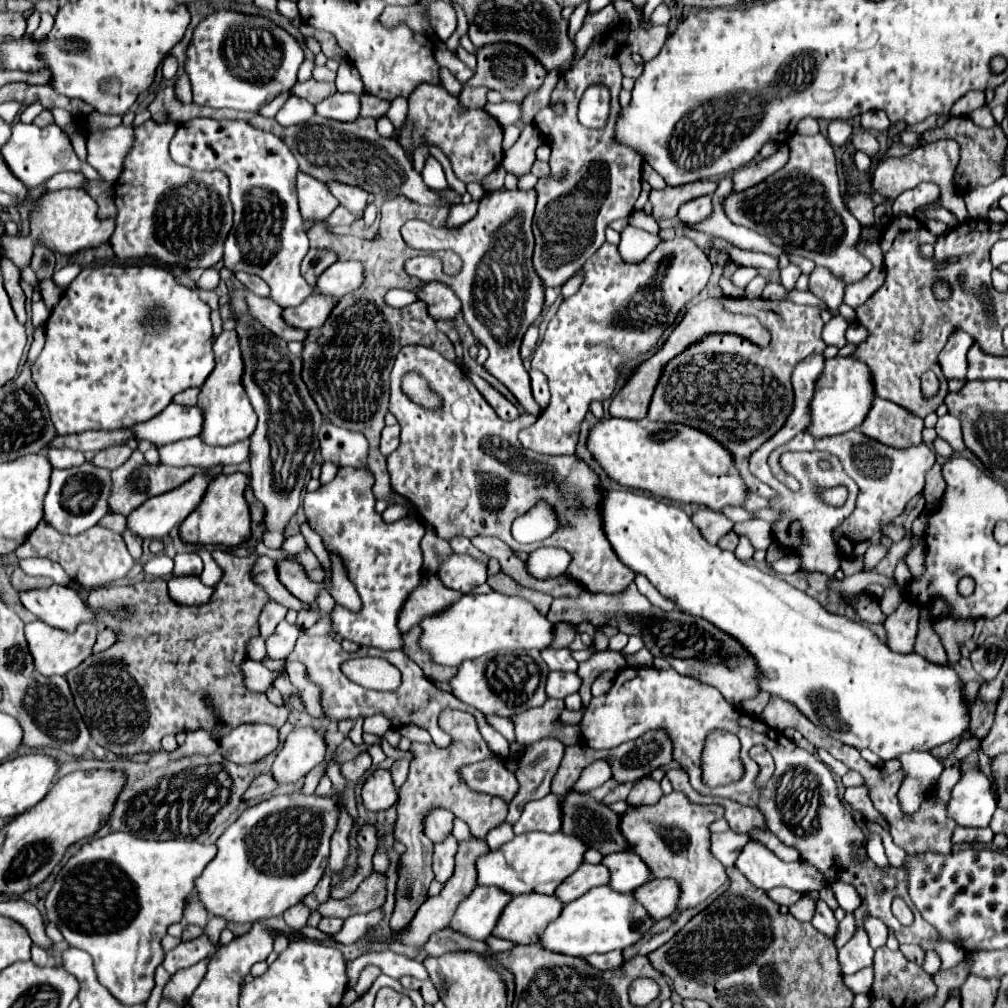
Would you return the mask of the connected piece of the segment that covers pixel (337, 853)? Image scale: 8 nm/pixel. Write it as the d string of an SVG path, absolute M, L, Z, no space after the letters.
M340 806L340 820L336 832L332 834L332 848L330 848L330 870L336 874L342 874L346 866L346 858L350 854L350 844L348 844L350 830L352 830L352 818Z

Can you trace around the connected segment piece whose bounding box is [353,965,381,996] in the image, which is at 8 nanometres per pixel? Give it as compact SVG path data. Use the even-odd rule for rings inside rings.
M367 965L366 968L360 972L360 978L358 978L358 982L356 982L356 986L353 988L356 990L356 994L362 996L362 994L372 986L372 982L374 982L380 974L380 968L374 965Z

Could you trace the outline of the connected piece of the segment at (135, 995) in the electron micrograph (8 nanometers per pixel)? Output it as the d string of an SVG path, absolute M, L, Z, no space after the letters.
M110 832L104 838L84 844L80 852L64 864L46 898L48 920L60 928L70 946L80 948L94 958L100 984L106 986L120 1004L144 1004L154 988L154 970L164 960L160 940L166 936L168 926L182 922L184 904L196 888L194 880L214 856L214 844L206 846L194 840L154 842L124 832Z

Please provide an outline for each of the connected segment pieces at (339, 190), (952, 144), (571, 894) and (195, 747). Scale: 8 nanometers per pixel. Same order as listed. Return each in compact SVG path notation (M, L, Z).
M332 180L332 184L326 184L330 188L330 192L340 200L342 206L346 206L348 210L352 210L354 214L362 214L362 208L366 206L368 200L368 192L364 192L362 188L350 186L350 184L336 184Z
M860 132L852 136L852 144L856 150L866 152L874 162L874 188L886 198L886 200L894 200L900 192L910 190L922 182L934 182L940 188L940 201L942 206L952 212L957 220L962 223L970 219L963 197L954 194L954 184L952 184L952 176L956 172L956 164L960 160L960 146L956 144L956 140L944 138L944 140L936 140L930 142L922 148L914 148L912 152L900 156L900 158L880 158L880 144L878 140L870 134L870 132Z
M582 864L572 876L568 876L564 880L564 884L560 884L560 888L556 890L556 896L564 904L568 904L568 902L580 898L590 888L608 884L608 880L610 880L610 872L608 872L608 868L604 868L604 864L598 864L598 866Z
M204 730L188 732L186 742L178 746L174 752L170 752L170 760L178 760L182 756L192 756L192 754L212 754L216 750L218 744L210 736L204 736Z

